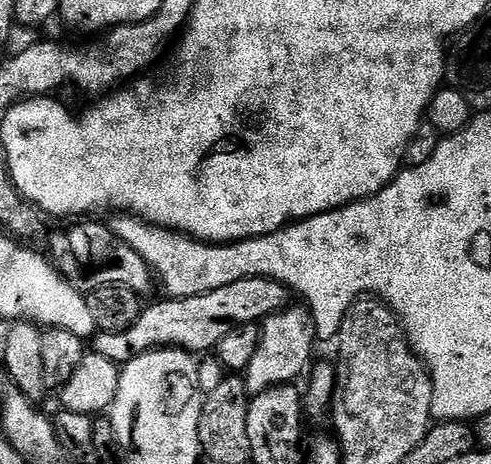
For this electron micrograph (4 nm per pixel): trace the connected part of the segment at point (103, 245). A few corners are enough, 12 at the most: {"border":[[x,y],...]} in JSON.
{"border":[[106,224],[53,234],[56,268],[76,289],[150,291],[151,269]]}

